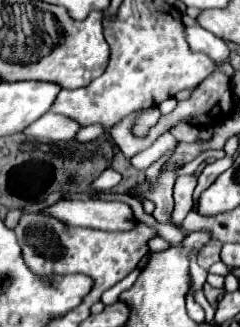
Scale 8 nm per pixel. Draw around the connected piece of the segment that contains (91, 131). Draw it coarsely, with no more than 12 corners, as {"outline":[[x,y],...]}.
{"outline":[[99,124],[79,130],[75,140],[89,142],[99,138],[105,130]]}

